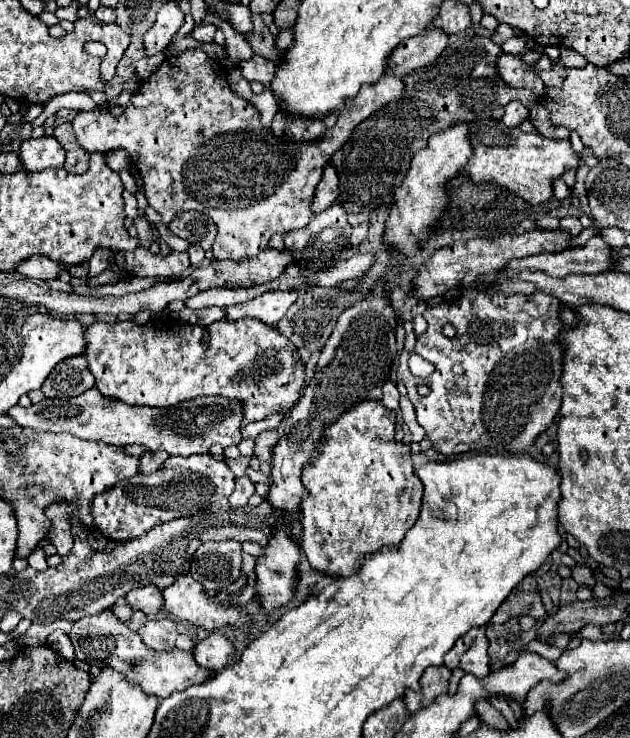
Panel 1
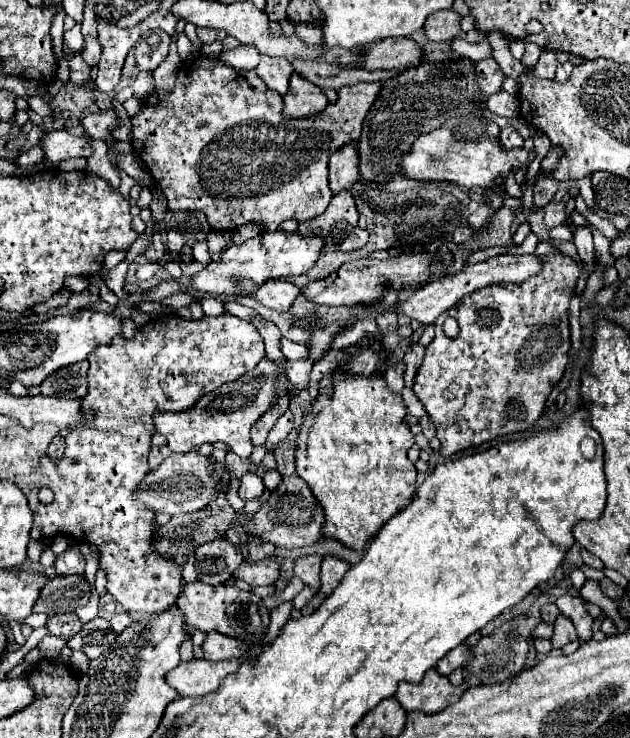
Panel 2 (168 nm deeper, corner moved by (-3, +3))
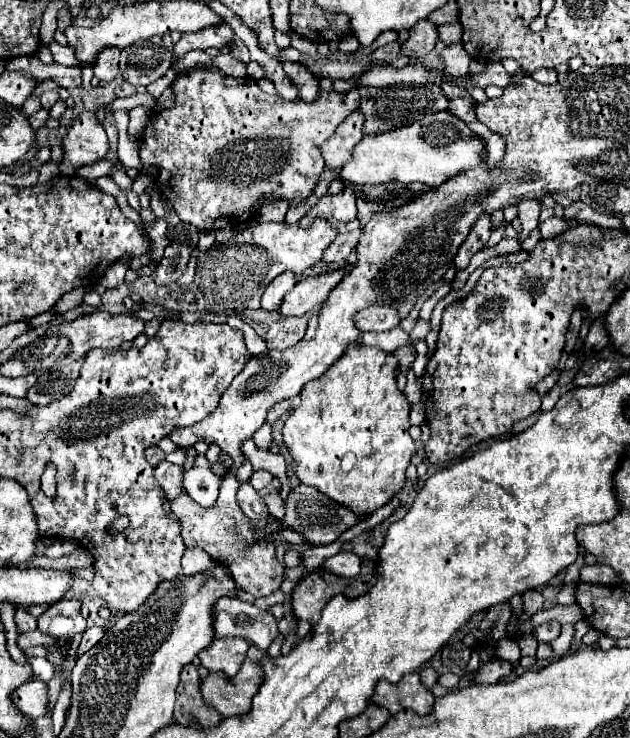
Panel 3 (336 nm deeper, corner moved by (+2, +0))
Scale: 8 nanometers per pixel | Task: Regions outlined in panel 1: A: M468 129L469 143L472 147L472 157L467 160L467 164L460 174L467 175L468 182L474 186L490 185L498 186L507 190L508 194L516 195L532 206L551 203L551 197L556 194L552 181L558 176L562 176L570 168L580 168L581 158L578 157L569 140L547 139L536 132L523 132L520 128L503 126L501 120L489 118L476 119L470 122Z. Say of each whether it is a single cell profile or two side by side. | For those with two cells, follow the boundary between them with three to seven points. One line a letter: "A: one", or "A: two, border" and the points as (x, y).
A: one

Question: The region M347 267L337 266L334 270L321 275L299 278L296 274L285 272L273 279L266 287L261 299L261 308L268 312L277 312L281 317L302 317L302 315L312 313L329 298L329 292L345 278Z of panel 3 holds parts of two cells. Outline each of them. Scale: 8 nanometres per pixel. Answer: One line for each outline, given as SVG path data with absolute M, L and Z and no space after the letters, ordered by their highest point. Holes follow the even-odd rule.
M337 266L328 273L299 278L277 308L277 314L281 317L302 317L320 308L329 298L329 292L345 278L346 270L345 266Z
M285 272L273 279L269 286L266 287L261 299L261 308L268 312L277 312L277 308L281 306L285 295L295 287L298 282L296 274Z

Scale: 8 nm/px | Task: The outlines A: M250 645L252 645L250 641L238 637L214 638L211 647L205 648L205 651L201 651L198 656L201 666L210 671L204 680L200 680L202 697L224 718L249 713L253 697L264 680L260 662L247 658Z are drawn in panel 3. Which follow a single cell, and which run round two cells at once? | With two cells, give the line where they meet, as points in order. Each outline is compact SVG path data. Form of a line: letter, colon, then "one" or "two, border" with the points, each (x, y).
A: two, border (246, 658), (241, 663), (238, 671), (231, 677), (226, 676), (222, 672), (210, 673)

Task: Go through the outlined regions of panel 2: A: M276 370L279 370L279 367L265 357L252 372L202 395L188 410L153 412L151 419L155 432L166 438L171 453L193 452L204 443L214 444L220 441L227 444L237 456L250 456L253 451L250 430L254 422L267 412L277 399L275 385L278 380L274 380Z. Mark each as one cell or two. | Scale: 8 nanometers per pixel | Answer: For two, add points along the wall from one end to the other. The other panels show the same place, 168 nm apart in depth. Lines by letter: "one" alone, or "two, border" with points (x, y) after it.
A: one

